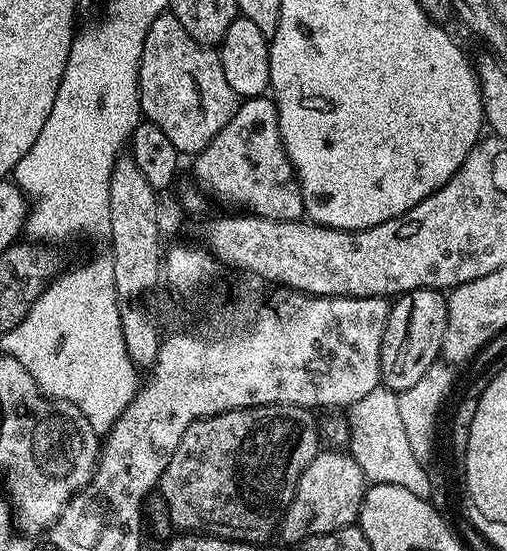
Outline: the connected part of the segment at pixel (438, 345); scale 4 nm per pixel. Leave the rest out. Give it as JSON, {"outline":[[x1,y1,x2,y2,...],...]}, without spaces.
{"outline":[[414,289,394,298,389,319,385,323,385,335,381,335,381,371,379,372,381,385,391,389,395,394,401,394,409,387,413,387,413,383,417,383,417,379,421,379,421,375,425,375,425,371,429,371,429,367,433,367,440,360,446,326,447,299,440,290]]}

